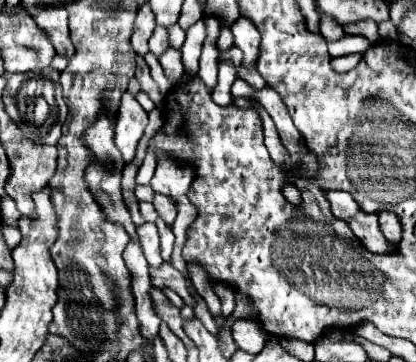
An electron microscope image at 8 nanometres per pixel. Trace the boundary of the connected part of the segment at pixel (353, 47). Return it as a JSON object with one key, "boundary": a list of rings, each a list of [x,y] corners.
{"boundary":[[[344,36],[336,42],[328,44],[328,52],[332,56],[346,56],[346,54],[358,54],[364,52],[370,46],[370,42],[364,36]]]}

